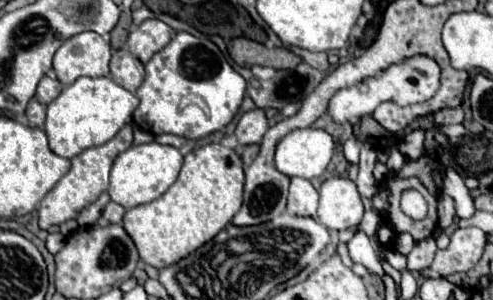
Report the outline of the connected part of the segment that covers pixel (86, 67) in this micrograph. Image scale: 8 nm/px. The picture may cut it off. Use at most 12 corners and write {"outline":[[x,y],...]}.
{"outline":[[93,31],[69,37],[53,57],[63,85],[107,77],[111,45]]}

